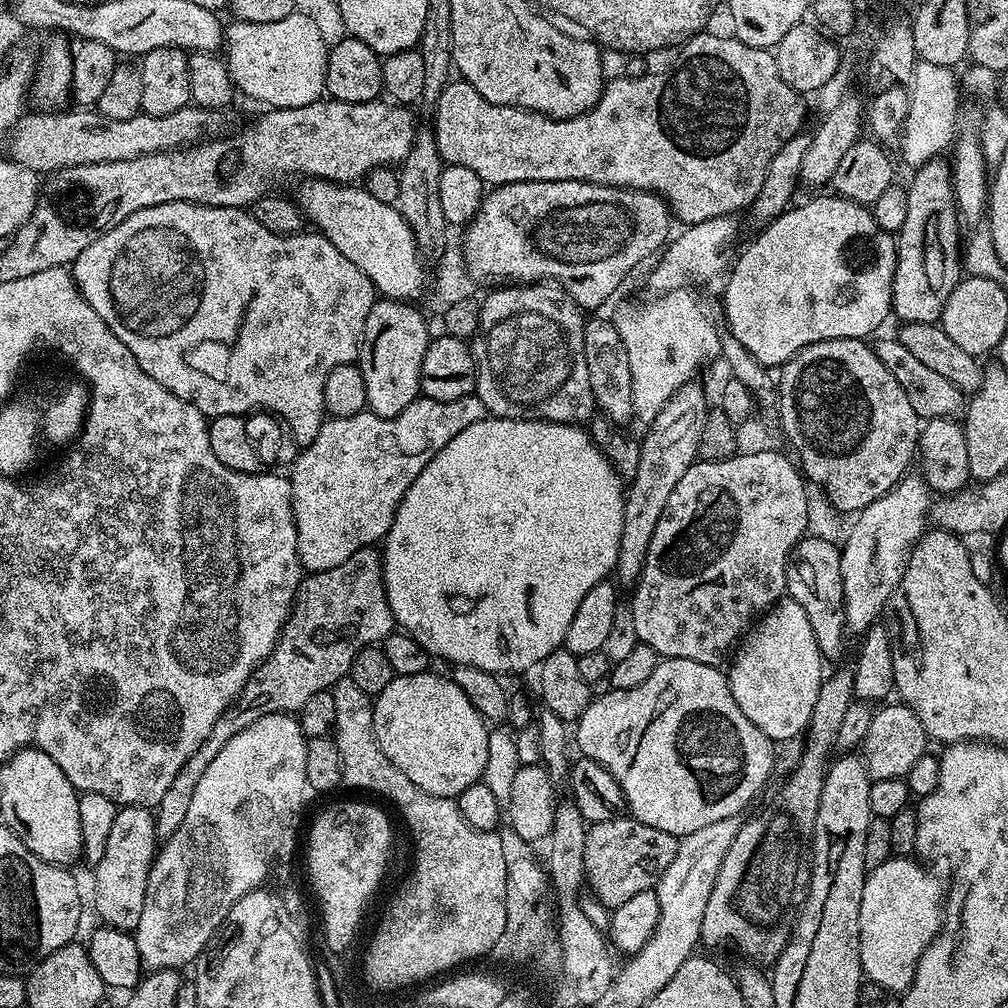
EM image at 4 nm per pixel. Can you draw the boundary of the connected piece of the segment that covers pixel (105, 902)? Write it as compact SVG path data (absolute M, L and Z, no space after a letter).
M124 806L117 811L110 839L102 853L102 862L94 865L96 872L96 912L110 928L132 932L142 915L146 898L147 878L158 851L155 815L147 808Z

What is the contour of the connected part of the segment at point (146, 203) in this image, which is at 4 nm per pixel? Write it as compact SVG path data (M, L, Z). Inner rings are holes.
M321 98L306 106L265 111L265 116L257 124L250 125L245 132L237 130L218 140L190 144L186 148L175 148L173 152L146 154L122 162L61 168L49 179L52 180L49 184L47 181L46 195L37 203L32 217L12 237L10 253L16 254L19 248L45 248L48 252L60 252L59 263L68 266L78 258L78 254L82 254L82 250L86 250L86 246L90 246L90 242L114 230L114 226L130 218L130 214L150 206L162 206L166 202L190 202L202 206L247 209L266 195L267 188L264 187L267 184L275 180L288 180L291 176L355 185L381 166L399 165L410 154L418 131L412 111L411 107L397 106L384 98L357 104Z

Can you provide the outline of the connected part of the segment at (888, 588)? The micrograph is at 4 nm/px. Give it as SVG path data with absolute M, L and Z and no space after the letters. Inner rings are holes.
M906 474L903 479L899 481L890 491L888 491L885 495L879 496L874 502L870 504L870 506L863 508L860 512L857 513L855 517L856 522L853 524L844 544L841 545L840 551L840 560L839 566L841 567L842 573L842 590L843 590L843 604L844 604L844 624L845 631L849 634L857 634L857 636L863 635L865 632L869 630L877 620L883 615L885 608L887 607L887 602L889 598L892 596L892 592L896 589L897 585L900 584L901 578L904 576L904 571L908 567L908 558L909 554L912 552L912 547L920 537L924 534L929 517L929 509L932 503L932 494L928 487L928 485L923 480L921 475L915 474L916 476L912 476L913 474Z

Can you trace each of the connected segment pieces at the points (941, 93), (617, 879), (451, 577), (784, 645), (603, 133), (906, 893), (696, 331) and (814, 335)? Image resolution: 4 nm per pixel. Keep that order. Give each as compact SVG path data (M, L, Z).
M917 59L910 94L910 110L906 114L904 130L898 141L898 149L904 154L909 169L921 168L926 162L943 157L951 149L958 131L956 88L958 92L958 76L953 69L934 66L934 62Z
M621 814L612 820L587 825L584 843L584 874L586 884L609 910L622 906L634 894L651 892L665 874L670 862L678 854L680 841L666 834L666 830L654 830L646 822L633 820L631 815Z
M485 418L474 422L470 426L466 426L466 430L462 430L462 434L454 434L454 438L450 438L450 442L446 442L446 446L442 446L442 450L438 450L438 454L434 454L434 458L430 458L430 462L426 462L422 474L418 474L418 478L414 478L414 482L410 482L410 490L406 490L406 494L394 514L394 522L390 526L388 533L384 535L382 541L384 585L386 586L386 598L390 602L393 621L403 631L407 632L409 636L413 636L423 646L429 657L436 659L437 656L440 660L449 660L449 665L452 666L458 664L462 666L478 666L478 670L486 670L493 674L501 674L500 672L524 672L527 668L535 669L555 648L563 645L566 638L566 630L570 630L570 622L574 622L574 614L578 614L578 606L582 602L582 598L586 598L586 594L590 594L590 590L594 590L594 586L605 583L615 573L616 563L618 562L619 538L622 536L626 488L624 484L620 485L620 476L612 469L611 462L607 460L609 457L598 450L598 446L592 441L591 435L587 431L584 433L584 431L585 429L580 426L552 423L549 420L501 420L499 418Z
M791 598L773 604L751 625L750 630L745 631L731 660L732 669L727 669L726 675L734 702L738 702L738 710L742 710L742 714L746 714L746 718L750 718L750 722L754 722L754 726L758 726L769 740L795 741L807 729L810 714L814 714L814 702L818 702L820 684L826 675L826 661L818 650L814 630L810 630L806 610L802 610L802 606Z
M705 30L690 39L684 41L680 53L671 61L672 68L665 72L649 71L642 77L628 77L623 74L617 75L617 80L609 79L604 85L598 102L589 112L578 114L574 118L555 120L553 116L543 116L540 112L527 112L524 108L511 108L510 106L498 106L494 102L486 102L474 86L470 86L462 78L453 79L444 87L442 94L434 102L436 108L436 128L434 135L436 145L440 151L440 158L445 164L454 166L467 166L482 178L486 186L499 186L513 184L514 182L526 182L527 180L573 180L574 182L590 182L601 184L611 188L637 188L643 192L655 192L668 203L668 207L681 225L697 224L706 222L708 218L730 216L740 214L740 211L751 209L755 205L758 194L768 177L770 158L786 146L795 136L801 135L804 119L808 116L808 108L804 105L805 97L793 90L778 74L776 57L769 49L746 46L736 37L722 38L712 36Z
M893 855L882 866L871 869L865 875L862 886L862 910L860 911L860 961L865 977L871 983L884 989L885 993L903 994L907 992L918 966L918 958L930 946L930 942L940 932L944 918L946 888L932 872L927 872L919 859Z
M691 291L666 292L657 295L656 300L648 300L645 304L624 304L620 313L614 316L614 323L621 335L622 343L626 346L627 357L630 358L630 386L634 390L633 417L638 421L649 422L657 418L658 412L666 406L671 396L678 391L683 384L694 380L695 372L703 366L707 360L712 360L721 355L721 333L716 332L710 317L704 313L704 308L691 296Z
M816 194L813 200L808 200L805 204L797 203L795 206L789 207L781 216L776 217L775 220L772 221L771 224L767 225L763 229L764 232L760 237L757 238L756 241L753 242L752 245L749 246L748 249L745 250L744 253L741 254L740 257L735 257L734 263L731 265L730 271L727 273L728 276L728 285L724 288L724 316L728 319L728 328L727 331L738 340L738 342L742 343L745 346L746 350L750 352L757 359L758 363L765 366L772 366L772 364L776 364L775 366L782 366L786 363L791 356L794 354L798 354L798 350L802 350L806 346L810 346L814 342L826 342L827 340L837 340L838 338L850 338L851 340L864 340L868 338L868 335L871 332L876 332L880 327L884 324L884 319L887 316L890 316L890 313L893 311L892 306L892 283L894 282L894 274L896 273L896 236L891 232L887 232L886 230L882 230L882 226L878 226L878 222L872 216L871 207L859 204L858 202L854 202L853 200L847 200L844 196L837 196L835 194L829 194L829 196L820 196L824 194Z

